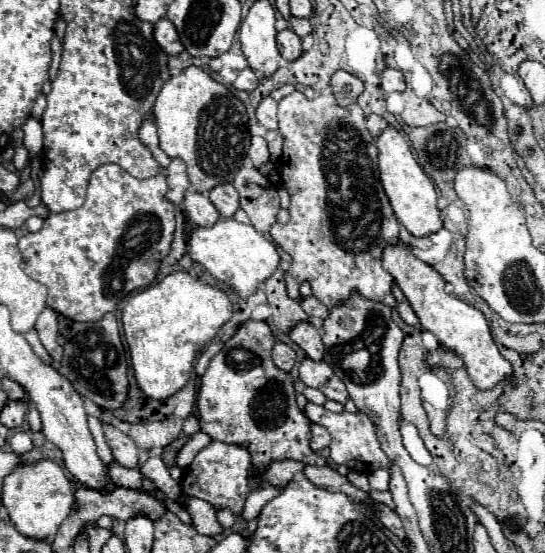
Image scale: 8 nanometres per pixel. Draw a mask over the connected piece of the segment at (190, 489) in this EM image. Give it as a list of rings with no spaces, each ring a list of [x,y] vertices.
[[[211,442],[207,448],[203,448],[193,458],[191,466],[185,468],[181,488],[185,494],[207,500],[215,508],[229,508],[229,510],[233,510],[233,514],[241,514],[243,504],[249,496],[249,484],[247,484],[247,468],[249,466],[251,466],[251,454],[245,446]]]

